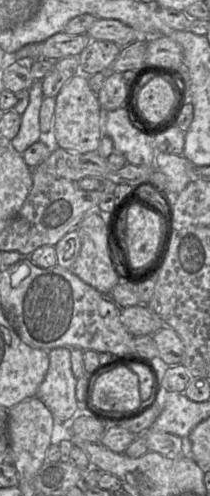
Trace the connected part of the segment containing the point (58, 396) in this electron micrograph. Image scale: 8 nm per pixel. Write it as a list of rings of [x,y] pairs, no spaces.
[[[60,347],[49,351],[49,367],[35,397],[52,413],[55,423],[73,420],[83,412],[76,398],[78,379],[73,375],[70,348]]]

